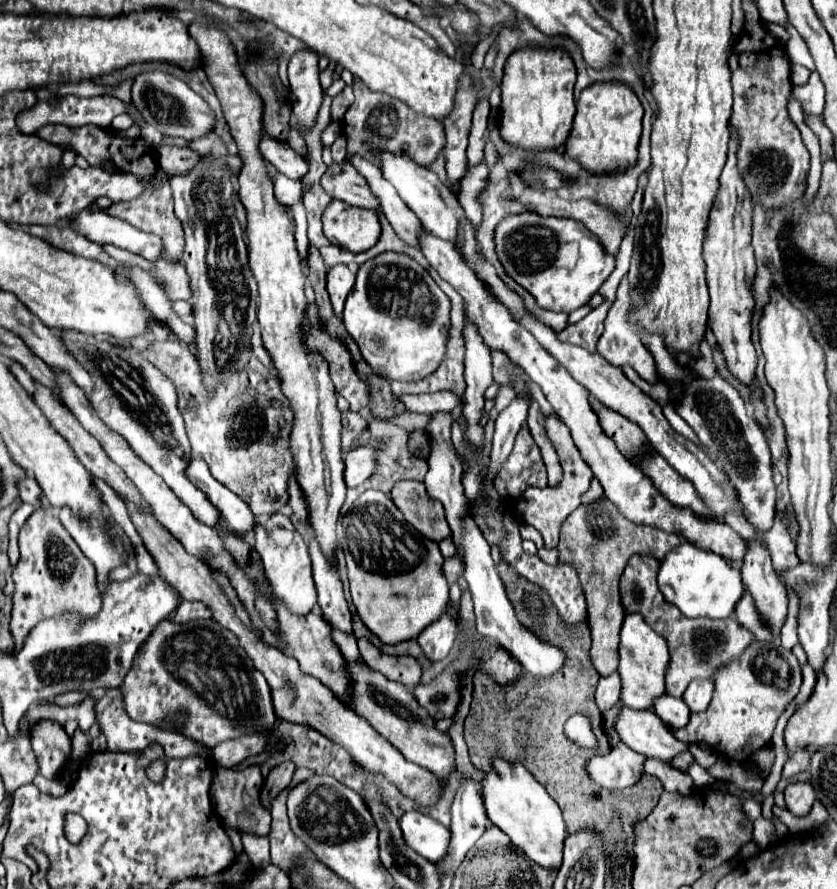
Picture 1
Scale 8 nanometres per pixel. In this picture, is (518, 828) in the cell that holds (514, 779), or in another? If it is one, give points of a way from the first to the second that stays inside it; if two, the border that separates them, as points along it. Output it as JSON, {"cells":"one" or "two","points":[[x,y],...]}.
{"cells":"one","points":[[518,804]]}

